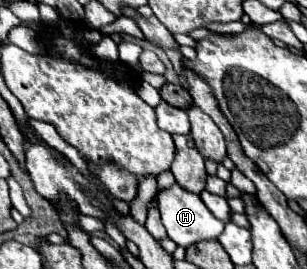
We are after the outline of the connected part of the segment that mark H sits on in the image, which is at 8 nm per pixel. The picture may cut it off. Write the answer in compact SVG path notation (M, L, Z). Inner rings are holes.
M175 183L171 189L159 193L159 211L161 211L161 221L163 221L165 229L167 229L167 235L169 235L177 245L181 245L181 247L185 247L185 249L191 247L191 245L195 245L195 243L199 243L199 241L219 239L219 235L221 235L223 229L225 229L225 223L219 221L219 219L205 207L205 203L201 201L199 195L187 193L187 191L181 189L177 183Z

